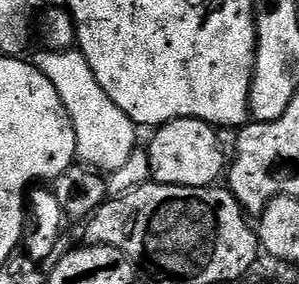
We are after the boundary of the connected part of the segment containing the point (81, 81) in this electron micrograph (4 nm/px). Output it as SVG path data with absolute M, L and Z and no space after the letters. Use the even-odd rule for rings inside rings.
M49 51L45 55L38 60L38 67L42 74L46 74L46 78L50 78L50 82L58 90L58 98L62 98L70 114L74 134L78 137L79 159L86 162L87 167L103 170L105 173L126 167L136 148L137 125L104 95L102 86L98 86L94 74L88 70L86 58L79 51Z

